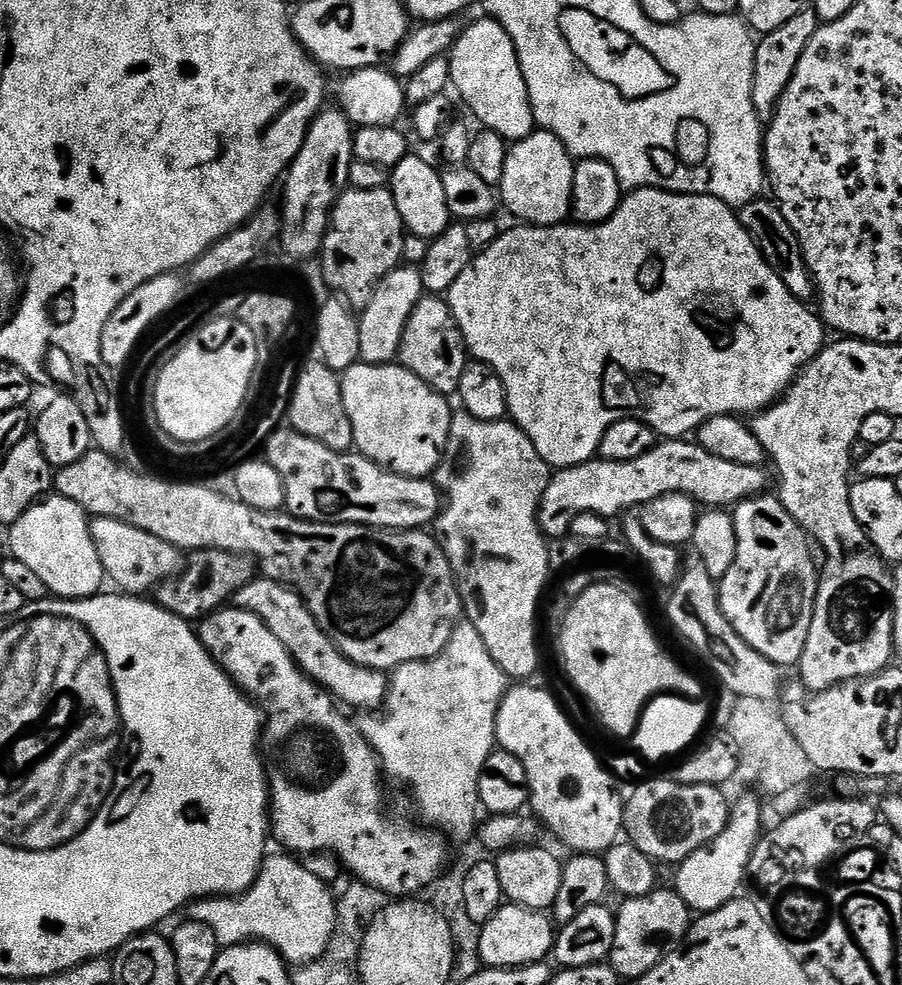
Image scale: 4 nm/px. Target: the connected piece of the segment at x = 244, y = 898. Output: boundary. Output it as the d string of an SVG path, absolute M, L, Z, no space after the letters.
M284 852L277 853L265 857L256 880L247 891L239 896L209 896L202 900L194 900L188 905L186 912L191 919L214 930L221 949L257 942L274 948L289 965L301 967L314 964L327 955L333 939L337 926L337 897L335 893L332 894L332 888L306 870L299 859Z

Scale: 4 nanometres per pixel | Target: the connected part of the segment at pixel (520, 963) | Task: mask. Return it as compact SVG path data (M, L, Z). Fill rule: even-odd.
M505 902L481 927L480 956L484 968L525 968L553 955L557 929L547 911Z

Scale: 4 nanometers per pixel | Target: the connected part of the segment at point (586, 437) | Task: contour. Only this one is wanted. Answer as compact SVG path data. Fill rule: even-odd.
M638 188L629 191L627 195L621 199L618 210L605 220L602 224L578 224L575 222L565 222L562 224L553 224L551 228L542 228L539 226L516 226L520 228L512 228L501 231L500 236L485 250L484 252L475 253L474 259L468 263L466 270L462 270L458 282L454 282L450 293L450 303L452 305L452 313L460 327L460 333L464 339L465 346L468 347L468 355L472 360L480 360L486 366L490 366L498 374L498 378L502 378L502 386L506 386L506 402L508 403L508 416L513 424L519 426L524 433L530 438L530 442L534 442L534 450L538 450L538 454L542 454L544 461L553 469L572 468L575 464L585 464L587 460L593 459L597 455L600 447L600 439L608 425L618 422L619 420L641 420L646 426L650 426L656 431L657 437L660 438L688 438L695 433L696 429L704 424L712 416L722 416L733 411L732 396L748 396L749 413L755 414L764 411L765 408L776 403L781 396L787 393L792 387L792 381L804 371L806 367L820 351L826 347L826 339L824 340L824 332L826 333L826 325L815 311L808 309L809 305L803 300L794 298L794 294L790 294L790 290L786 290L786 286L782 282L782 278L778 278L778 274L774 274L774 270L770 270L770 266L762 258L762 254L758 250L758 246L754 242L754 238L750 238L750 234L740 224L740 218L737 209L731 208L726 202L722 202L713 196L685 196L674 192L667 192L661 188ZM576 396L585 396L586 399L592 400L597 396L600 399L600 409L596 409L594 405L588 404L585 408L580 408L580 404L576 401Z

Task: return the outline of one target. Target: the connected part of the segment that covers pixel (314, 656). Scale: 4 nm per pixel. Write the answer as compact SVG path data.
M254 578L236 592L234 604L235 607L262 618L262 622L270 626L274 638L278 638L278 642L282 642L282 646L286 646L289 654L296 659L296 665L341 705L364 708L360 710L376 710L383 705L390 683L389 677L383 671L363 668L344 657L336 649L332 639L324 633L322 626L318 626L314 614L310 614L308 605L299 592L276 580Z

